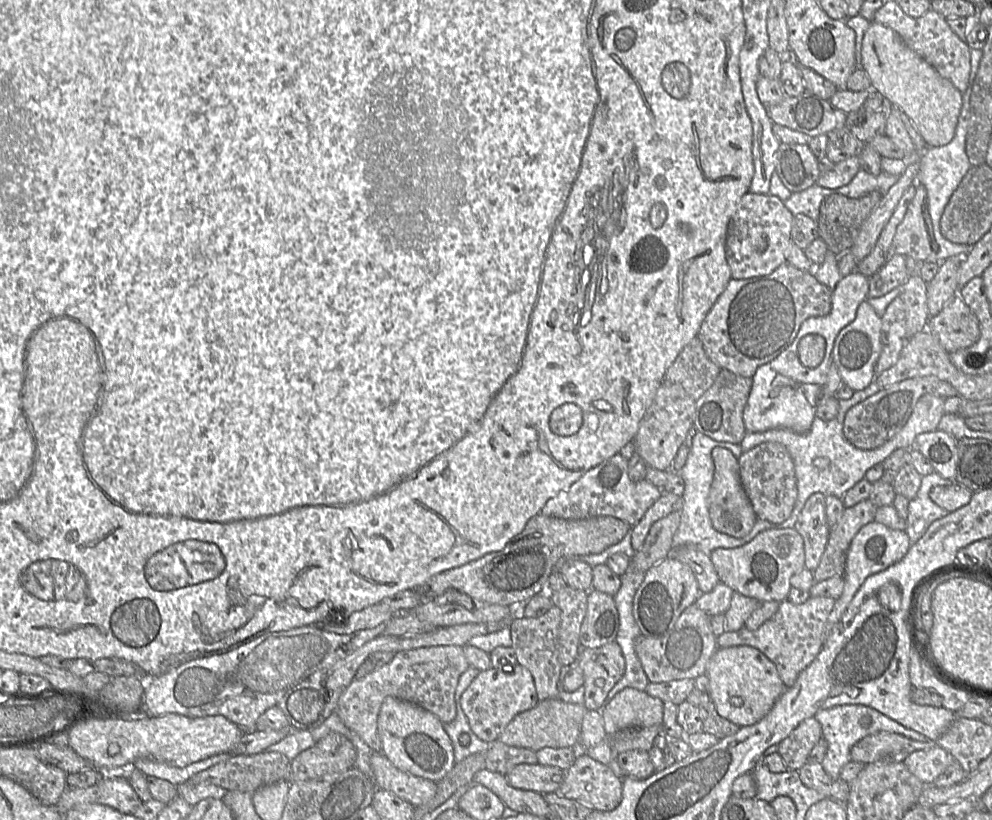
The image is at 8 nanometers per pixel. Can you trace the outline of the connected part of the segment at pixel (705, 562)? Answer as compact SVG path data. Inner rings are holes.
M692 543L672 547L668 557L689 567L697 580L700 593L709 593L720 582L710 556Z

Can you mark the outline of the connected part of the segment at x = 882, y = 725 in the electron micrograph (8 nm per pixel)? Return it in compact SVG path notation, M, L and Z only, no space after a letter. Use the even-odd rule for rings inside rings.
M859 704L834 706L817 712L814 717L822 728L822 737L827 742L827 751L821 765L825 772L833 779L838 780L843 766L851 761L850 751L855 743L867 735L876 732L893 732L899 735L913 735L919 738L924 735L904 727L879 711Z

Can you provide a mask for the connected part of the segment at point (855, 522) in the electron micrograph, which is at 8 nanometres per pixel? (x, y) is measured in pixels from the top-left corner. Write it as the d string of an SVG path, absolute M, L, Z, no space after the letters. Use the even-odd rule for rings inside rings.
M868 499L844 508L837 523L830 528L827 545L818 567L813 571L815 582L835 576L844 577L850 543L864 525L874 521L877 508Z

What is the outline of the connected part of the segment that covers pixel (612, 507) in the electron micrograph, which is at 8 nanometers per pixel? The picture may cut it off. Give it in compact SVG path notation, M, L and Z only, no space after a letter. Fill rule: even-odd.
M618 453L591 468L569 488L561 490L555 497L549 499L540 513L567 520L612 516L633 527L661 495L662 491L649 481L643 479L635 482L630 479L628 461Z

